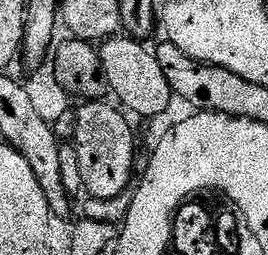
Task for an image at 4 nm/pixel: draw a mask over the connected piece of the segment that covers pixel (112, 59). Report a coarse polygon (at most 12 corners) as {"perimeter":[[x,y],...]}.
{"perimeter":[[131,36],[99,47],[108,90],[156,118],[174,95],[155,53]]}

